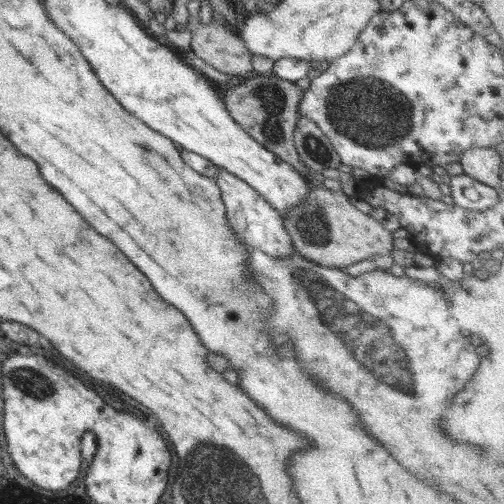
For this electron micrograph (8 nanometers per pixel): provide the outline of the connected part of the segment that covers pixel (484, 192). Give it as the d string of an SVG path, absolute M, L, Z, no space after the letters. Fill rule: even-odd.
M467 175L451 176L446 178L451 190L454 205L468 210L484 211L492 208L503 195L487 184L482 184Z

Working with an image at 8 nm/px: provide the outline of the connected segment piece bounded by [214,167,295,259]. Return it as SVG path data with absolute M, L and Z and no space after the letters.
M216 167L218 175L214 177L217 187L221 190L221 199L225 204L226 218L231 230L244 239L246 245L261 250L264 254L272 258L282 259L291 256L295 249L292 248L292 240L288 238L288 232L283 223L283 218L278 214L277 210L260 196L249 184L244 180L240 180L228 171Z

